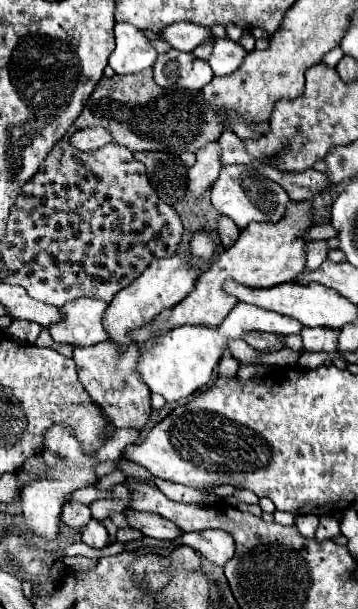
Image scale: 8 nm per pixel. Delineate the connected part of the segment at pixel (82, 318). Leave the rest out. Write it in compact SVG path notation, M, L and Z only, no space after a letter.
M78 298L66 302L60 312L60 322L48 326L48 332L58 344L92 346L108 340L102 328L102 316L108 304L96 298Z

